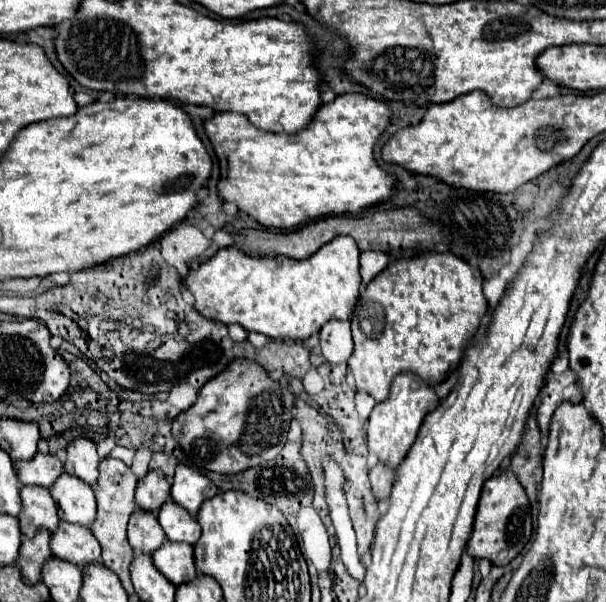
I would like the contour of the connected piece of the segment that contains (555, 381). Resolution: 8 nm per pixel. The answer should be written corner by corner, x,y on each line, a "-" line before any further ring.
567,369
561,375
547,375
547,387
541,389
539,395
539,409
537,409
537,423
541,429
541,455
547,447
547,435
549,435
549,425
551,417
557,407
561,407
565,401
571,403
581,403
581,391
577,389
575,375

